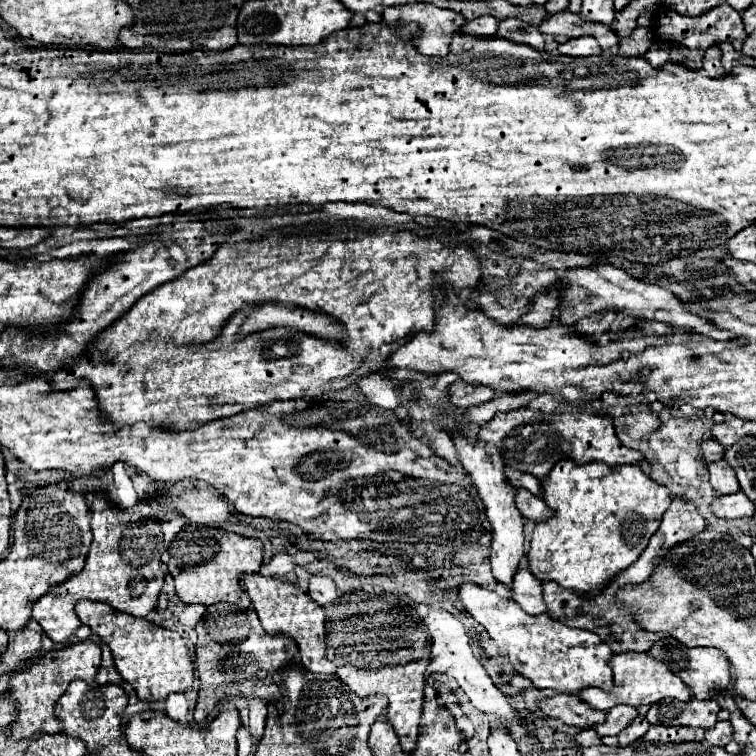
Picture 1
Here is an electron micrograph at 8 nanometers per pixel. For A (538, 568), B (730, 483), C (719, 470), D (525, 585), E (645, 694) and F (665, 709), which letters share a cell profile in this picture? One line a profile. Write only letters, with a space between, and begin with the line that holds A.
A
B C
D
E
F

